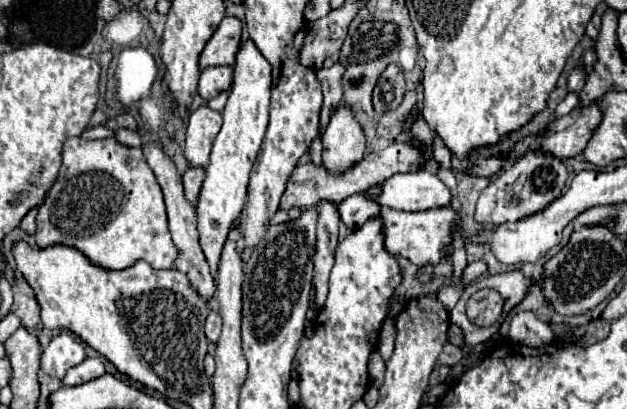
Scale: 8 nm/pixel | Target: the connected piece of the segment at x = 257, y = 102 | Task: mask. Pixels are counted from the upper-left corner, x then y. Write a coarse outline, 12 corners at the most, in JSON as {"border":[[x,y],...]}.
{"border":[[241,41],[223,127],[199,193],[211,271],[247,201],[271,65]]}

